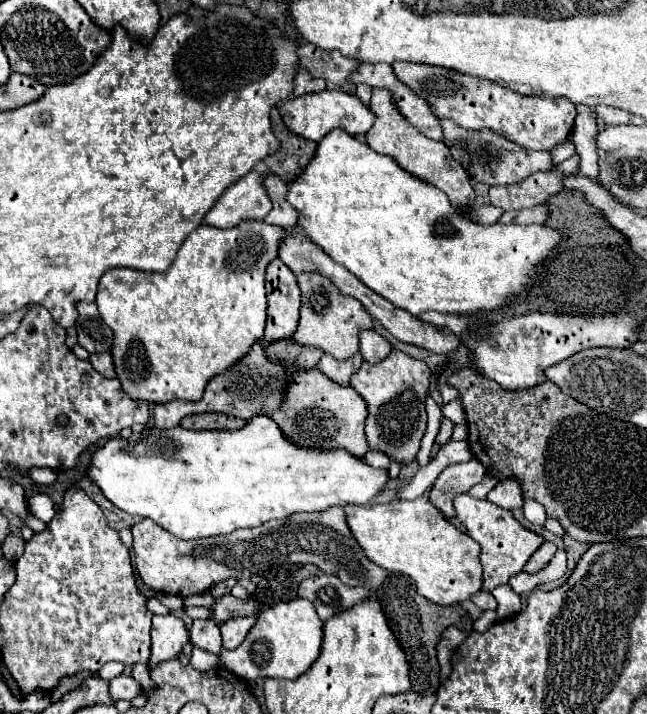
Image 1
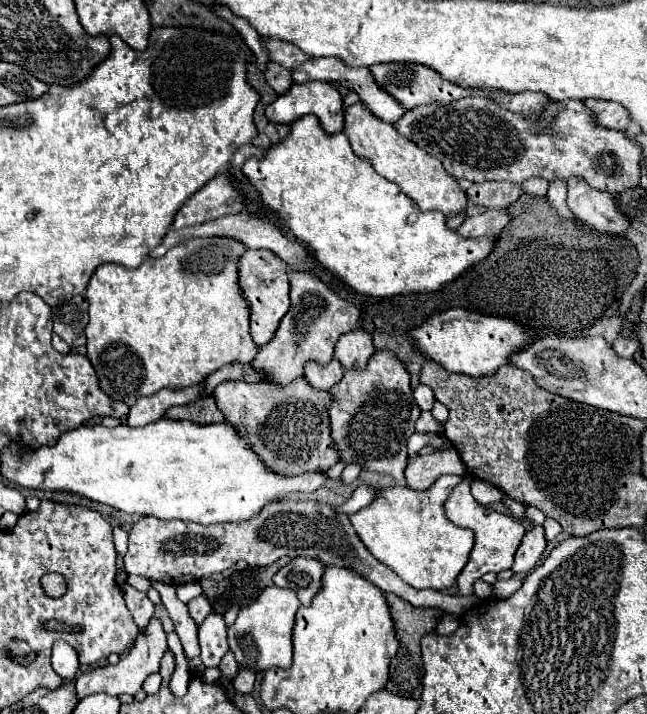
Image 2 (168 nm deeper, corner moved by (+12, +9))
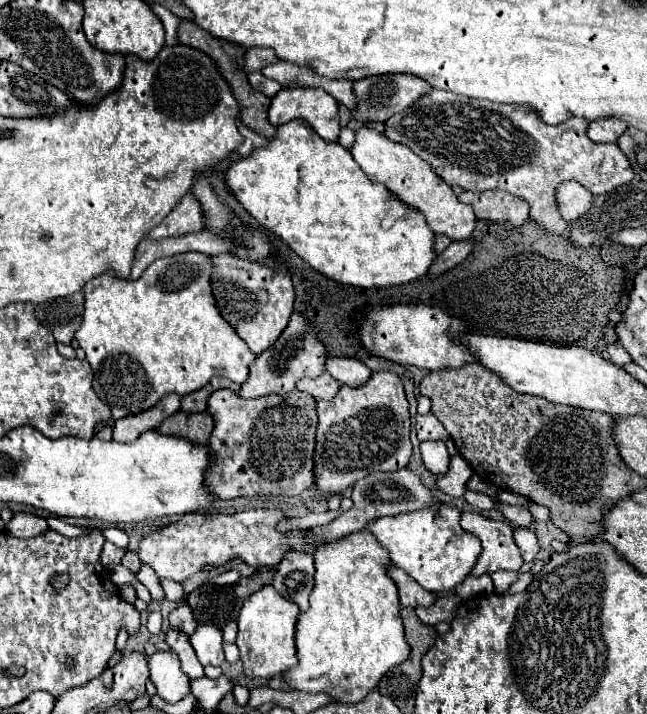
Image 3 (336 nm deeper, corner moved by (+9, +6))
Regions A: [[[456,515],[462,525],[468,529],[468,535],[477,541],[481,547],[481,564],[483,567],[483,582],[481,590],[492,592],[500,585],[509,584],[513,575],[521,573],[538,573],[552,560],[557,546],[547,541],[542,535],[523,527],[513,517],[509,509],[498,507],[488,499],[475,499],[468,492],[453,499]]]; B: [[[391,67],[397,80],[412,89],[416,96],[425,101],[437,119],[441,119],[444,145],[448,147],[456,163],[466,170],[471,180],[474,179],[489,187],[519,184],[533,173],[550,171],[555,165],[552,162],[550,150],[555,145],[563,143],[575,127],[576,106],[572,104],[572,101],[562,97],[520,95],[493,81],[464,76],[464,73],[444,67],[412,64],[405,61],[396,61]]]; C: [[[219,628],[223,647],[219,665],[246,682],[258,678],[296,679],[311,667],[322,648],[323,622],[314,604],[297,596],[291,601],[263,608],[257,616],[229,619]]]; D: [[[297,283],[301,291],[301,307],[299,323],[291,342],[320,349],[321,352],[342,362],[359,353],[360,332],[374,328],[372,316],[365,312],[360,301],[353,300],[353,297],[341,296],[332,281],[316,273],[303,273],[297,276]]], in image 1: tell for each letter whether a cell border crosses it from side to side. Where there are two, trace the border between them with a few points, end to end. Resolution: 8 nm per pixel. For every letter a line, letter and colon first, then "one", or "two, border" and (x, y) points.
A: two, border (545, 540), (529, 557), (523, 570)
B: two, border (441, 120), (446, 118), (471, 129), (492, 128), (525, 148), (549, 150)
C: two, border (257, 616), (239, 645), (232, 649), (223, 648)
D: one

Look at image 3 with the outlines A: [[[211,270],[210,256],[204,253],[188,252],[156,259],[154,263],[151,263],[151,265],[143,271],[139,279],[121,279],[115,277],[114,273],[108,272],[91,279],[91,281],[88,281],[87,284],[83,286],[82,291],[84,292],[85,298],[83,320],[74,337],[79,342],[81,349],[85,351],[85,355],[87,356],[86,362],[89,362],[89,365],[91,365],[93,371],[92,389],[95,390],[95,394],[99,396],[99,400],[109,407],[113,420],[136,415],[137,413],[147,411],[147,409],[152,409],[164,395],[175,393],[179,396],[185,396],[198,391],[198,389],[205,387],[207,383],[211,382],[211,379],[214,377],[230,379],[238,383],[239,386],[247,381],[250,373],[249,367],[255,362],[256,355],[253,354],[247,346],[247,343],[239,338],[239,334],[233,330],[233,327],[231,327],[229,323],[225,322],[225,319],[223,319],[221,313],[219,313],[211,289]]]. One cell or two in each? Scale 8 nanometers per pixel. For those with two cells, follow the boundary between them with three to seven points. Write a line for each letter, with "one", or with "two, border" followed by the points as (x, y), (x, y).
A: one

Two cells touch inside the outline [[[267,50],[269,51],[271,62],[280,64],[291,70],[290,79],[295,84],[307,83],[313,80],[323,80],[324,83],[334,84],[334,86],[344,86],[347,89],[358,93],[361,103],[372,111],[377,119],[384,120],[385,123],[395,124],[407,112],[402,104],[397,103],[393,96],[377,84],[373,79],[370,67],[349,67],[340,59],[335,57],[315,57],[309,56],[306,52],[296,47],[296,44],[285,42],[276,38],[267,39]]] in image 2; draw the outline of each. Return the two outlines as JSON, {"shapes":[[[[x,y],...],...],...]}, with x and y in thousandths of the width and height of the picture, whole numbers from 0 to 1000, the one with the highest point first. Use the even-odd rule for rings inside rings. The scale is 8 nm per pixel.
{"shapes":[[[[427,53],[413,55],[413,70],[416,71],[419,87],[433,90],[450,99],[467,91],[468,85],[484,84],[487,78],[478,78],[473,73],[457,66],[457,62],[440,59]]],[[[485,80],[484,84],[468,85],[467,91],[459,91],[448,102],[448,111],[456,118],[474,116],[484,112],[499,112],[501,116],[516,118],[516,120],[532,120],[536,125],[553,130],[558,144],[575,155],[583,167],[594,168],[595,172],[611,174],[629,157],[621,146],[614,144],[607,134],[583,118],[581,111],[577,111],[572,94],[539,94],[526,83],[518,80]]]]}

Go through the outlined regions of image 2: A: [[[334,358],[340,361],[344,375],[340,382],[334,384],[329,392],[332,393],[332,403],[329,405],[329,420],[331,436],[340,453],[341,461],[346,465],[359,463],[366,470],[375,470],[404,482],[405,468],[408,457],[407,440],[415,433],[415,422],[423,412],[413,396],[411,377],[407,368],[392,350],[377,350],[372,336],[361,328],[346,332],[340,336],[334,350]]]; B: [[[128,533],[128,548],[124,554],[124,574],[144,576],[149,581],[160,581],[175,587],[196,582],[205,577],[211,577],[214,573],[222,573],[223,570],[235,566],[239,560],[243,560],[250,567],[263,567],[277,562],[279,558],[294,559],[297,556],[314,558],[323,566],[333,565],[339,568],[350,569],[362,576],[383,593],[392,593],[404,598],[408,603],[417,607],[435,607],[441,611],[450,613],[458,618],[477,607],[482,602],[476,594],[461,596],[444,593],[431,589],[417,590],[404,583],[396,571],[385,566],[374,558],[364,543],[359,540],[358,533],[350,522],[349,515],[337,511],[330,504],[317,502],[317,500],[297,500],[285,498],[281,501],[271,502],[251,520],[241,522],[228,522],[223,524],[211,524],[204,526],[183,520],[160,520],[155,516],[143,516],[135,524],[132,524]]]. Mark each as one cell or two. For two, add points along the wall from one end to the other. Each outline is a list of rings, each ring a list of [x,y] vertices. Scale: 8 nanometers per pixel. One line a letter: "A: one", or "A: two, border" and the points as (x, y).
A: two, border (377, 351), (362, 367), (348, 367), (345, 369)
B: one

